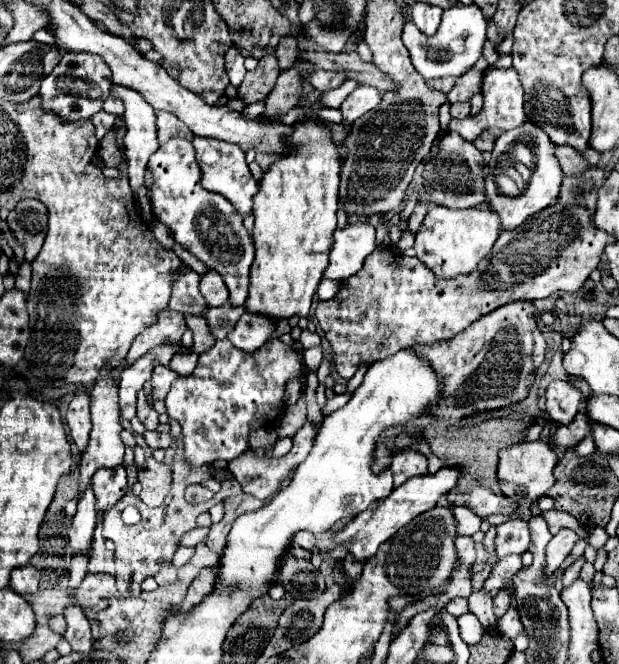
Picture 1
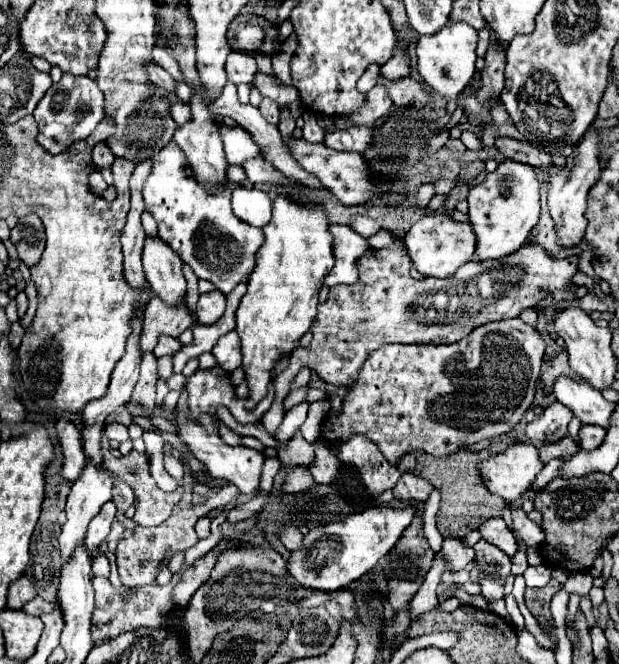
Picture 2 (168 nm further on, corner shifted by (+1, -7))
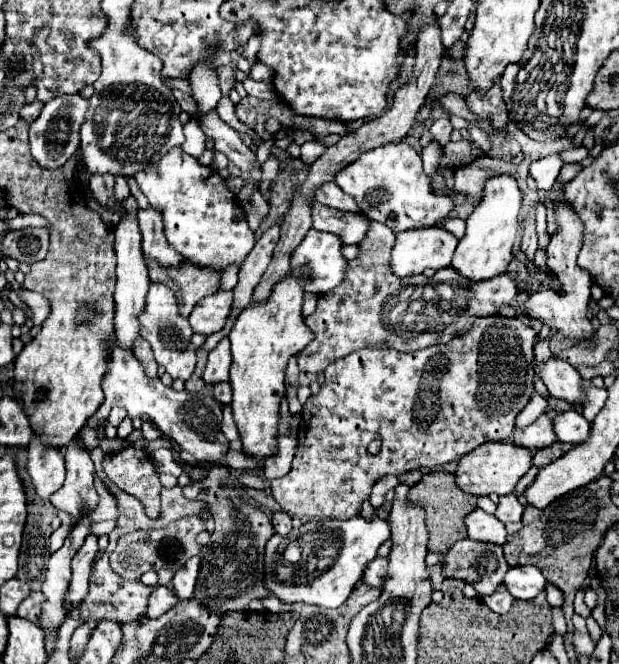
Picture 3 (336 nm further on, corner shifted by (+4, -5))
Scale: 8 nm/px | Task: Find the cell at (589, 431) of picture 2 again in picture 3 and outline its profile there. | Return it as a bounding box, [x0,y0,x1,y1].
[552,409,590,443]

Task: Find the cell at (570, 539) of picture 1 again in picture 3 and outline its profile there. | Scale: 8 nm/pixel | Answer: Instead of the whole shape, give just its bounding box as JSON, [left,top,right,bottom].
[502,565,546,601]

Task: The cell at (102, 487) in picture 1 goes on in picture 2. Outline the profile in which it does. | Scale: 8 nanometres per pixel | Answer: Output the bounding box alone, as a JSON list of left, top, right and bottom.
[85,501,117,555]

